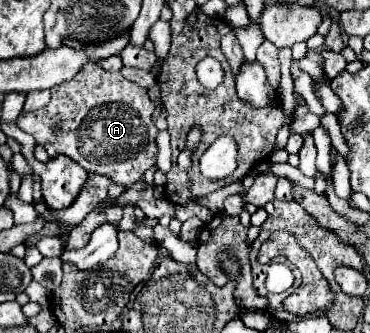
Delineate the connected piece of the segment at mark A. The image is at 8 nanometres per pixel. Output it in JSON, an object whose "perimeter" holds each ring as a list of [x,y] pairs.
{"perimeter":[[[87,63],[77,71],[77,75],[71,81],[65,81],[51,89],[51,101],[43,109],[23,113],[17,119],[17,125],[35,137],[39,145],[43,145],[49,153],[49,157],[55,155],[67,155],[73,161],[77,161],[85,171],[89,173],[101,173],[115,181],[117,185],[123,185],[125,189],[133,187],[133,183],[139,183],[143,173],[151,169],[157,163],[157,135],[159,129],[151,121],[153,115],[153,101],[149,99],[147,91],[141,89],[137,83],[131,83],[123,79],[121,73],[107,73],[95,63]]]}

